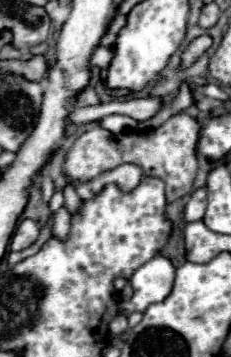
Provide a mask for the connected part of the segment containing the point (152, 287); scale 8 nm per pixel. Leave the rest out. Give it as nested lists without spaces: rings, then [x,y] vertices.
[[[158,254],[132,274],[130,284],[134,288],[134,296],[128,302],[120,302],[120,314],[126,316],[132,312],[144,312],[150,304],[162,302],[170,294],[174,284],[174,266],[168,258]]]

